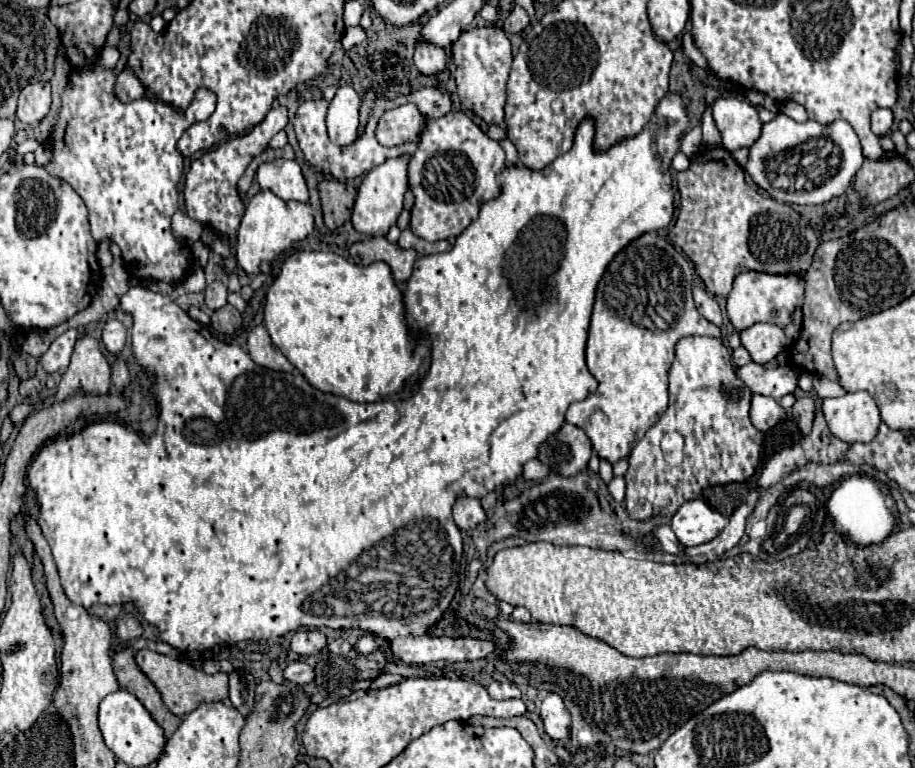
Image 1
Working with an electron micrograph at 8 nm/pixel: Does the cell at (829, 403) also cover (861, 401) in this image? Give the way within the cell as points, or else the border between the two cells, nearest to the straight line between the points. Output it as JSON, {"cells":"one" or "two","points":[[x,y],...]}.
{"cells":"one","points":[[845,404]]}

